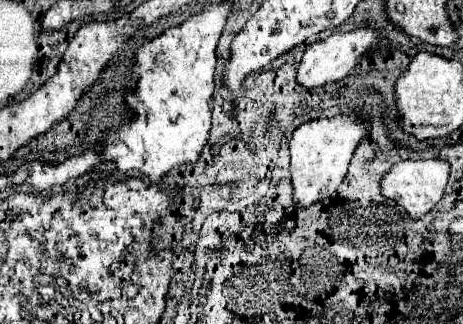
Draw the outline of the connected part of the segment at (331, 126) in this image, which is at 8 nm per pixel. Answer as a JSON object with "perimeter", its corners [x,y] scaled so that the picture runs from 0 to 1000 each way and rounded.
{"perimeter":[[[765,349],[730,355],[721,367],[678,367],[648,386],[626,423],[626,540],[635,577],[635,633],[665,639],[683,620],[713,608],[747,546],[760,472],[778,429],[795,410],[790,367],[773,367]]]}

